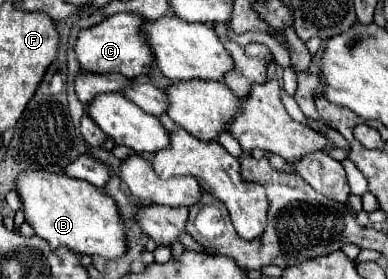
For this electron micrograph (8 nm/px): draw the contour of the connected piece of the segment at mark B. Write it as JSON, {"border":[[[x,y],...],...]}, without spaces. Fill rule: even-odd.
{"border":[[[25,172],[17,180],[17,192],[23,200],[25,220],[33,226],[37,236],[51,244],[51,248],[67,246],[75,254],[103,256],[105,260],[119,258],[127,252],[127,230],[117,202],[97,186],[69,178],[67,174]]]}

